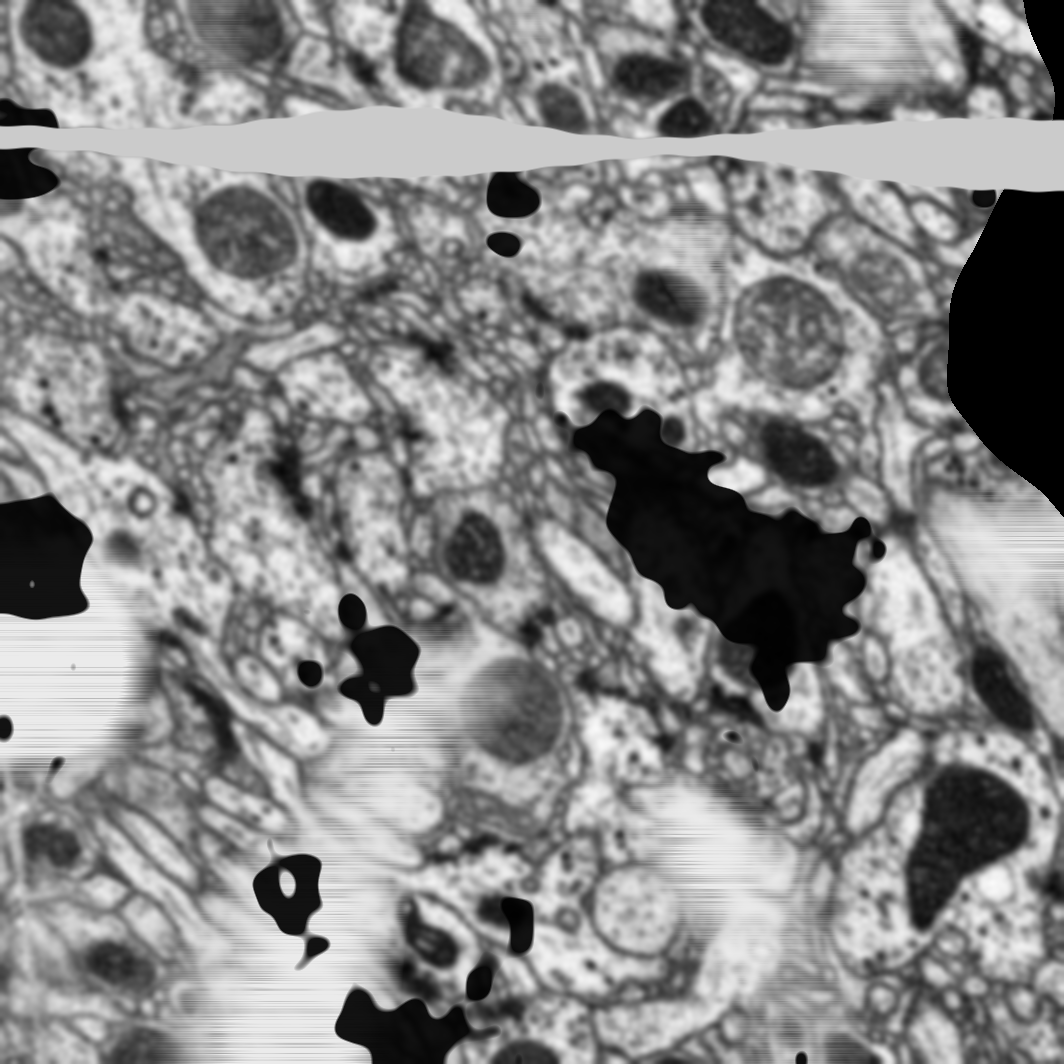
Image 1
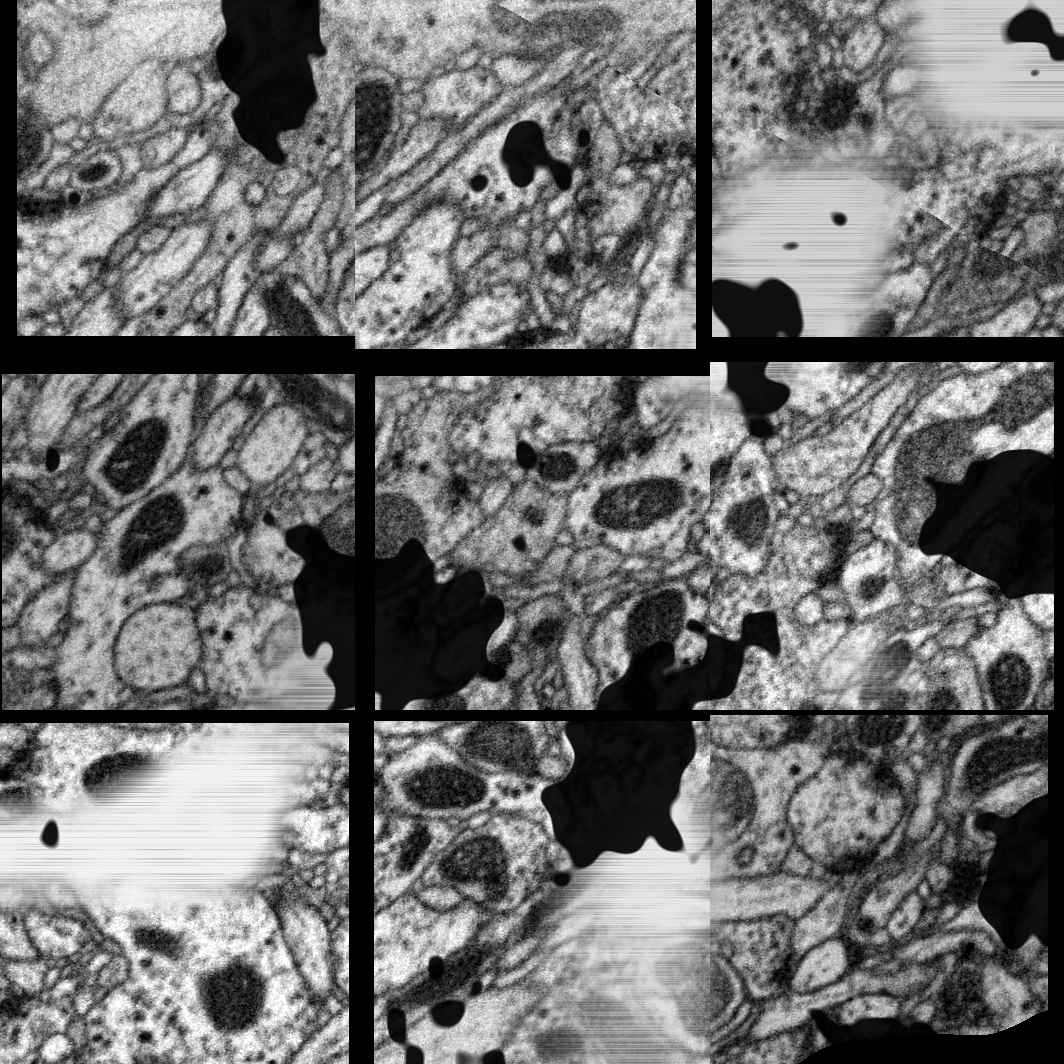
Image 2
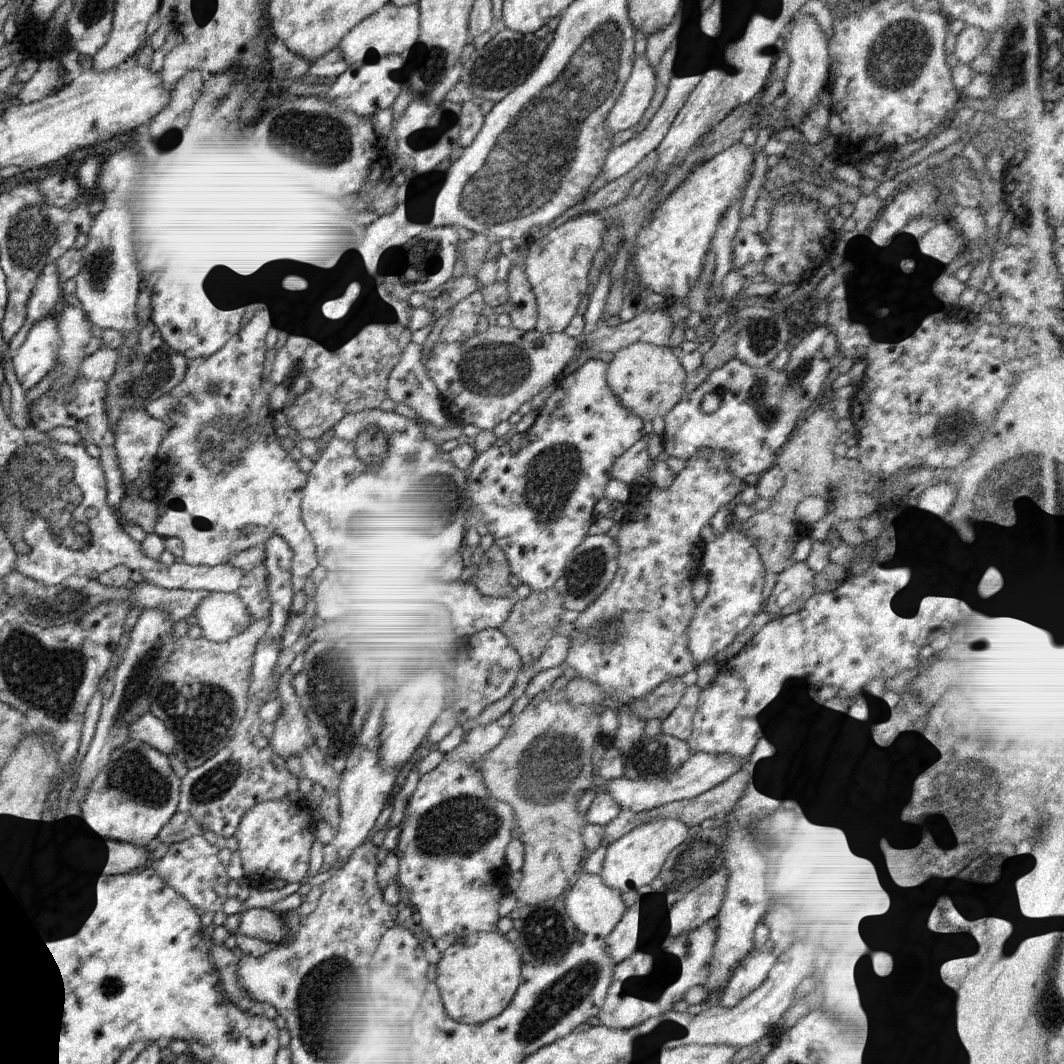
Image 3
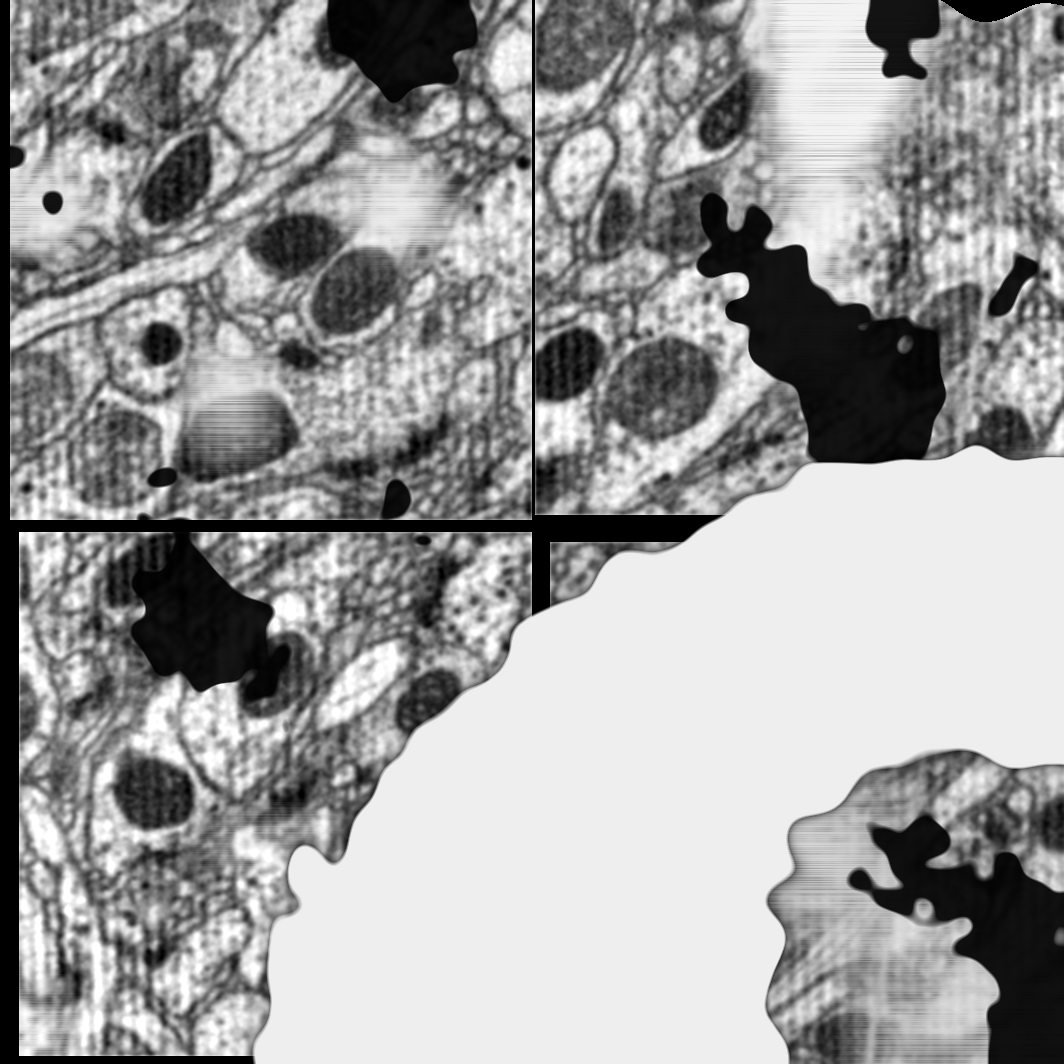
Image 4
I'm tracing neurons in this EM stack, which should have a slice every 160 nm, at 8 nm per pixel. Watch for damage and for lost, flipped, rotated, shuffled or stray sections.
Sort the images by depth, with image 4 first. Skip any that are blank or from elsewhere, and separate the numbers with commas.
4, 1, 2, 3

